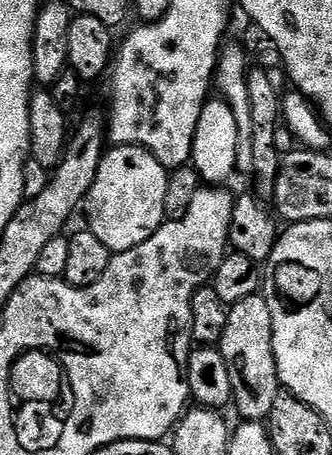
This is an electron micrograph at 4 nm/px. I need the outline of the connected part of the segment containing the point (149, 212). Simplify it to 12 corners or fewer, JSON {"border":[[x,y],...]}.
{"border":[[108,147],[85,201],[112,254],[165,222],[168,169]]}

